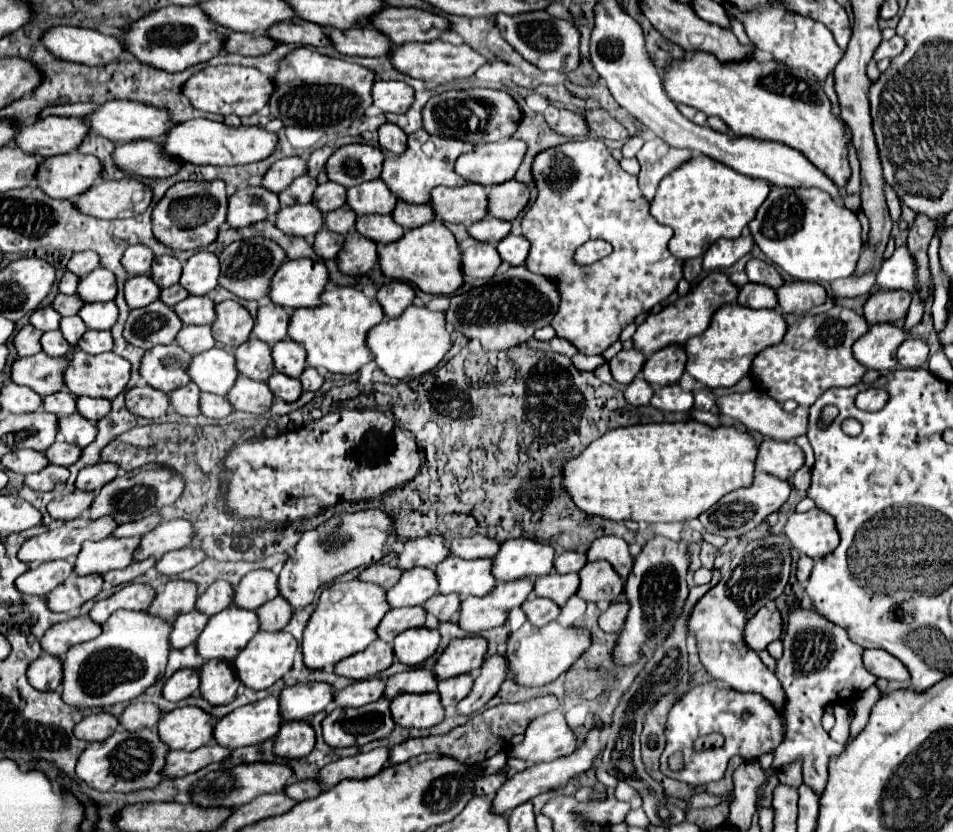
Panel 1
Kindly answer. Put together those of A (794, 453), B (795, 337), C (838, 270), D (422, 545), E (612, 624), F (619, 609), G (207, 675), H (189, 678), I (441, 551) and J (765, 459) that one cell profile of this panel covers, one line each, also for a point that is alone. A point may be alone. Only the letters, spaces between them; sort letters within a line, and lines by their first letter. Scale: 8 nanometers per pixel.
A J
B
C
D I
E F
G
H

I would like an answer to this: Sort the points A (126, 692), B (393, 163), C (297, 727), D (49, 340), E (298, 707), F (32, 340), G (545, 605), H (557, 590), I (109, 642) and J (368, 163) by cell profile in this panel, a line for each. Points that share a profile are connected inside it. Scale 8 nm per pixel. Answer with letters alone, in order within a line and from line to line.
A I
B
C
D
E
F
G
H
J

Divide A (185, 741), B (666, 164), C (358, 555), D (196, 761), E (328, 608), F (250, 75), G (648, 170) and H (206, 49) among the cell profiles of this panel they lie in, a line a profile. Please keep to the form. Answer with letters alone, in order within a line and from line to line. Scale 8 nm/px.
A
B G
C
D
E
F
H

